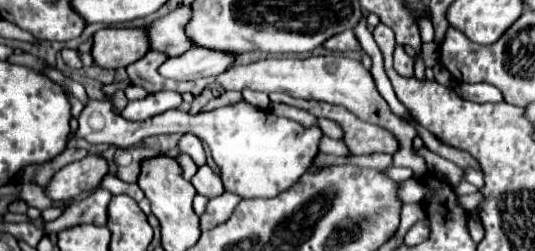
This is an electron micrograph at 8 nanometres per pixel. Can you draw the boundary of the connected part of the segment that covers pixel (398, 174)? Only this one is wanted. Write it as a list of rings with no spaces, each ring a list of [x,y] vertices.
[[[390,166],[390,168],[384,170],[384,174],[386,174],[388,178],[394,178],[394,182],[404,182],[404,180],[408,180],[408,178],[412,176],[412,170],[410,170],[410,168],[396,168],[396,166]]]

